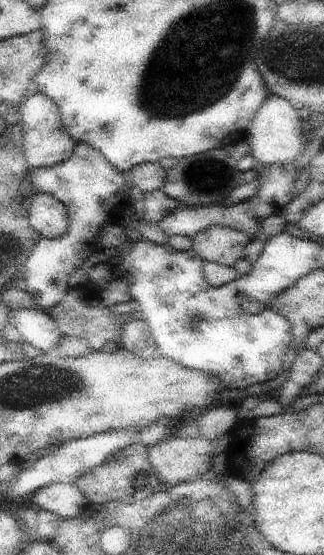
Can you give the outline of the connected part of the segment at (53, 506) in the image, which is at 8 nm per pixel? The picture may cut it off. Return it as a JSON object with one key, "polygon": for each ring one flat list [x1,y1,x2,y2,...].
{"polygon":[[59,482,44,485,31,496,37,510,57,514,63,519,80,516,83,508,89,503,75,484]]}

